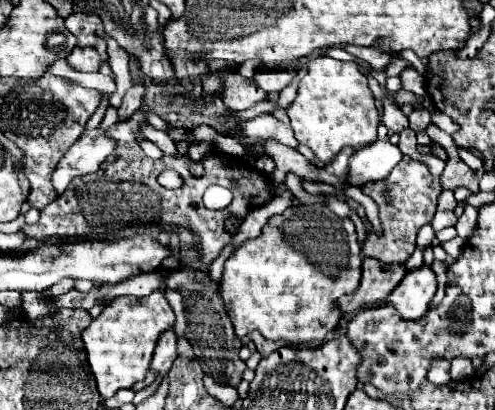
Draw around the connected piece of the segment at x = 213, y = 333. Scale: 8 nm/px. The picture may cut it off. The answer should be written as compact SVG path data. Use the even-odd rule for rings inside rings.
M179 268L179 270L171 270L169 274L163 274L161 270L149 272L149 274L135 274L129 276L127 280L119 282L119 284L101 284L89 292L79 292L79 290L69 290L67 294L61 296L43 296L41 292L23 292L23 312L27 312L27 320L33 322L37 318L43 316L53 316L55 312L63 310L63 308L79 308L79 310L89 310L95 304L103 302L109 304L113 298L117 296L147 296L149 292L157 288L171 288L181 292L183 302L185 302L185 312L187 312L187 340L191 342L193 350L197 352L197 356L201 356L201 366L207 374L213 376L213 380L227 380L229 384L237 386L243 380L243 372L245 372L245 362L239 358L239 348L241 342L237 340L237 336L233 334L233 326L229 324L229 318L225 316L225 310L221 308L221 298L217 296L217 284L207 276L207 272L201 270L193 270L193 268Z

